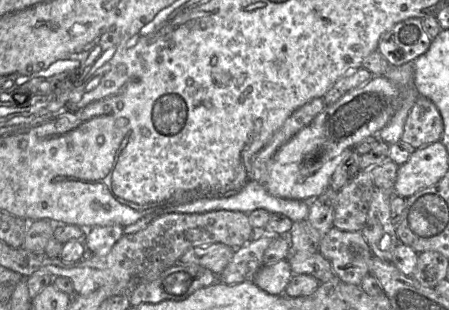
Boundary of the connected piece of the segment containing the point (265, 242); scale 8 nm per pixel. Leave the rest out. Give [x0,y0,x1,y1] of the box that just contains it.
[217,230,275,285]

